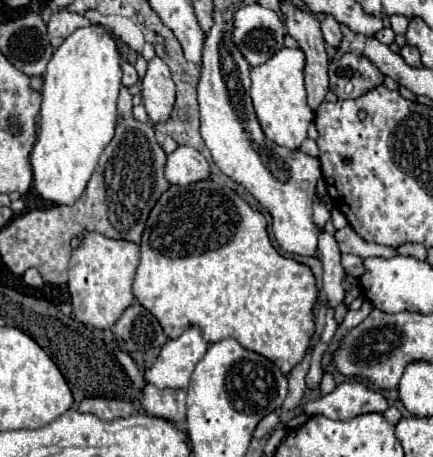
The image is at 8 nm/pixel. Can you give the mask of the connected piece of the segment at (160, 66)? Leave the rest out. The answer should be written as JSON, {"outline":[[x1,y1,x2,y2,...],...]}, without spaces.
{"outline":[[155,56,147,64,147,72,141,80,141,98,151,122,165,122,175,102,175,84,167,64]]}

